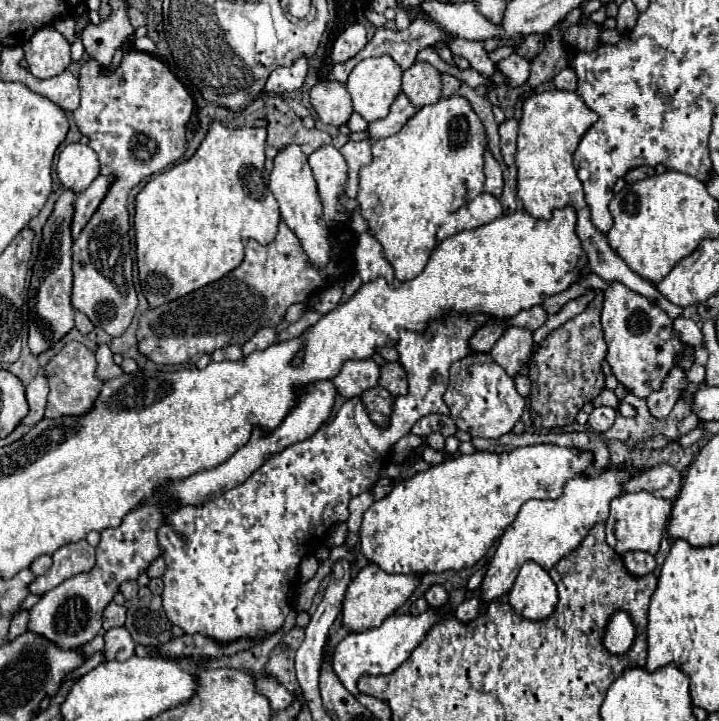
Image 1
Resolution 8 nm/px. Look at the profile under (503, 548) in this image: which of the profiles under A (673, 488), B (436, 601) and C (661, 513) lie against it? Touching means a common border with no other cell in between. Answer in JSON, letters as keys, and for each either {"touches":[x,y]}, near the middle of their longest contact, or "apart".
{"A":{"touches":[627,479]},"B":"apart","C":{"touches":[609,505]}}

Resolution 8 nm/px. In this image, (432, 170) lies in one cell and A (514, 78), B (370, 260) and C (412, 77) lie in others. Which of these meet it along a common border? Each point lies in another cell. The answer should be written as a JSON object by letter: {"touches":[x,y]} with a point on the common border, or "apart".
{"A":"apart","B":{"touches":[384,254]},"C":{"touches":[429,103]}}

